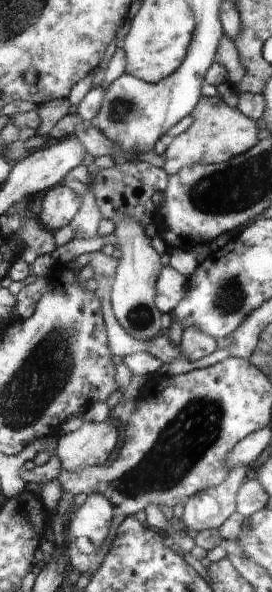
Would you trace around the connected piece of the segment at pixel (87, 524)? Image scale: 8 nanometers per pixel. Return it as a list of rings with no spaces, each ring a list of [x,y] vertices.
[[[98,494],[88,496],[83,505],[72,509],[71,524],[65,533],[67,543],[74,543],[82,555],[88,557],[72,557],[70,568],[86,571],[90,565],[90,555],[111,546],[114,535],[111,533],[114,510],[112,504]]]

